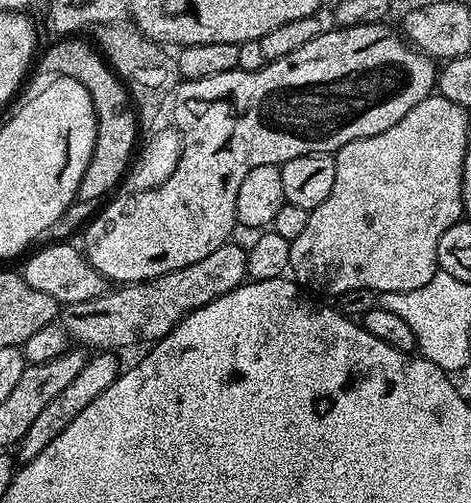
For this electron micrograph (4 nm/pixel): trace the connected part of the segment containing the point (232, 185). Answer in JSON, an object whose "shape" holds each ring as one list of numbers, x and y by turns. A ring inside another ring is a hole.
{"shape":[[385,23,380,24,361,24,351,28,331,27,324,30,312,42,304,42,300,50,292,50,279,60,272,60,263,65,258,70,245,72,236,67,228,70,224,74,212,74,208,78,196,78,195,80,182,80,178,89,174,91,172,99,177,102,178,122,185,129,187,149,182,159,181,168,174,173,174,179,161,191,153,192,149,195,135,197,135,200,126,200,124,204,119,204,113,199,107,203,107,208,91,222,86,228,86,237,80,243,81,251,84,253,90,267,95,268,107,281,113,282,118,286,127,284,141,284,143,280,151,280,157,276,168,274,172,270,180,270,184,266,192,266,192,262,200,262,200,258,208,258,212,250,216,250,221,244,227,243,231,239,232,233,236,228,236,194,240,194,240,182,248,174,248,170,256,170,256,166,265,164,282,165,292,158,300,158,304,154,313,152,337,153,338,149,343,148,348,142,356,142,360,138,368,138,372,134,380,134,388,130,388,126,396,126,412,106,424,102,435,91,439,69,435,61,424,52,419,52,413,44,407,42,397,31,386,28]]}

